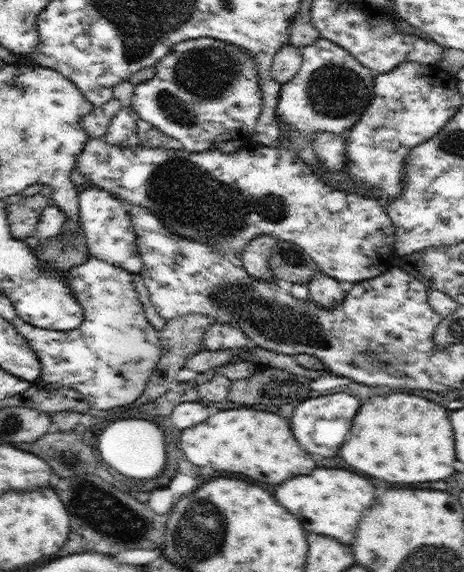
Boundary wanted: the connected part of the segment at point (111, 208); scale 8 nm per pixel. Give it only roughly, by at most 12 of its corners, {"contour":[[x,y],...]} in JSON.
{"contour":[[80,188],[89,254],[133,274],[143,262],[132,205]]}

